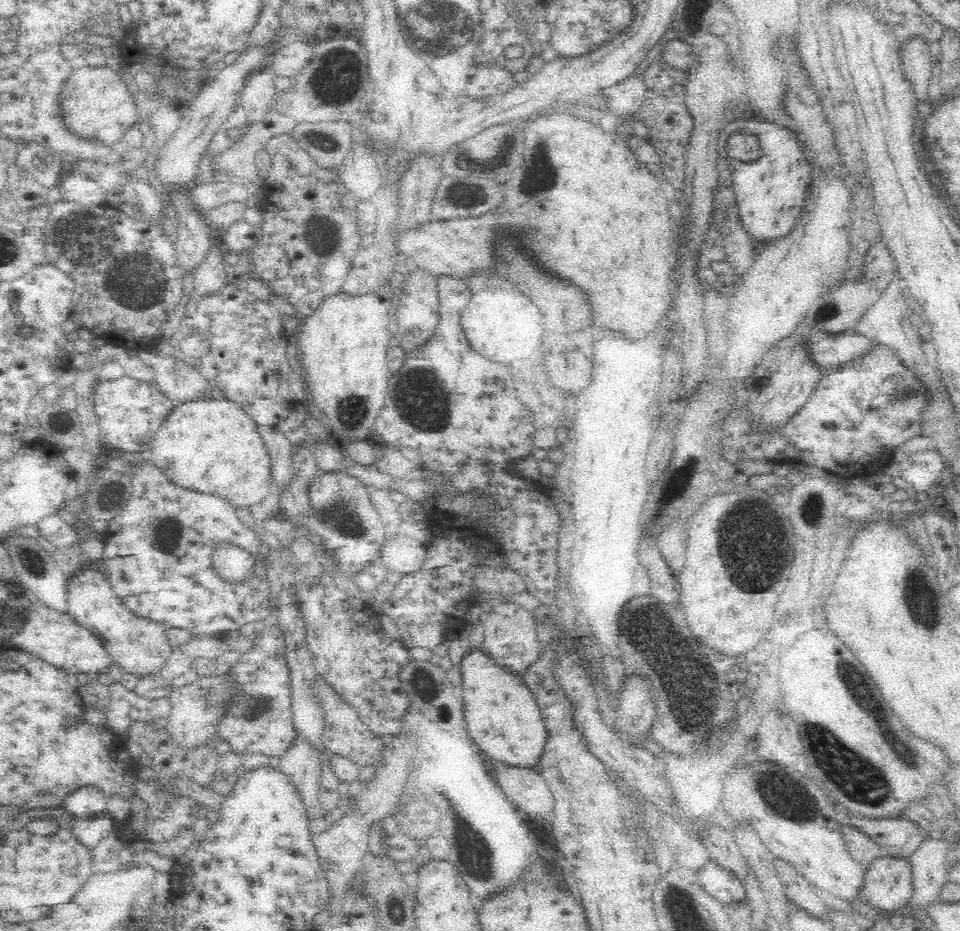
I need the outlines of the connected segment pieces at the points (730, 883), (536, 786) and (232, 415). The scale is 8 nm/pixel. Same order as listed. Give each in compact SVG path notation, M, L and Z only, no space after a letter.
M708 864L698 874L700 886L704 893L722 906L749 906L748 892L733 874L720 868L717 864Z
M503 767L496 770L496 783L523 815L548 818L554 797L536 770Z
M186 402L176 406L154 435L146 456L168 480L225 500L247 518L261 509L270 494L271 454L252 419L234 402Z

